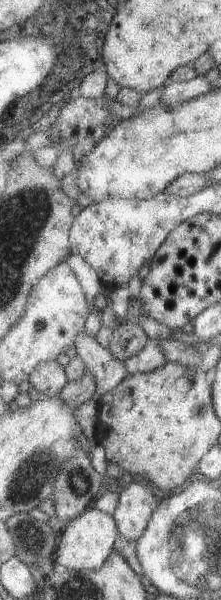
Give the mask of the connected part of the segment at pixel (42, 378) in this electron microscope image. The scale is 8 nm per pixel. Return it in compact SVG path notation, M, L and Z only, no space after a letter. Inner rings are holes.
M56 359L41 363L29 378L31 386L45 397L59 395L69 381L66 367L61 366Z

